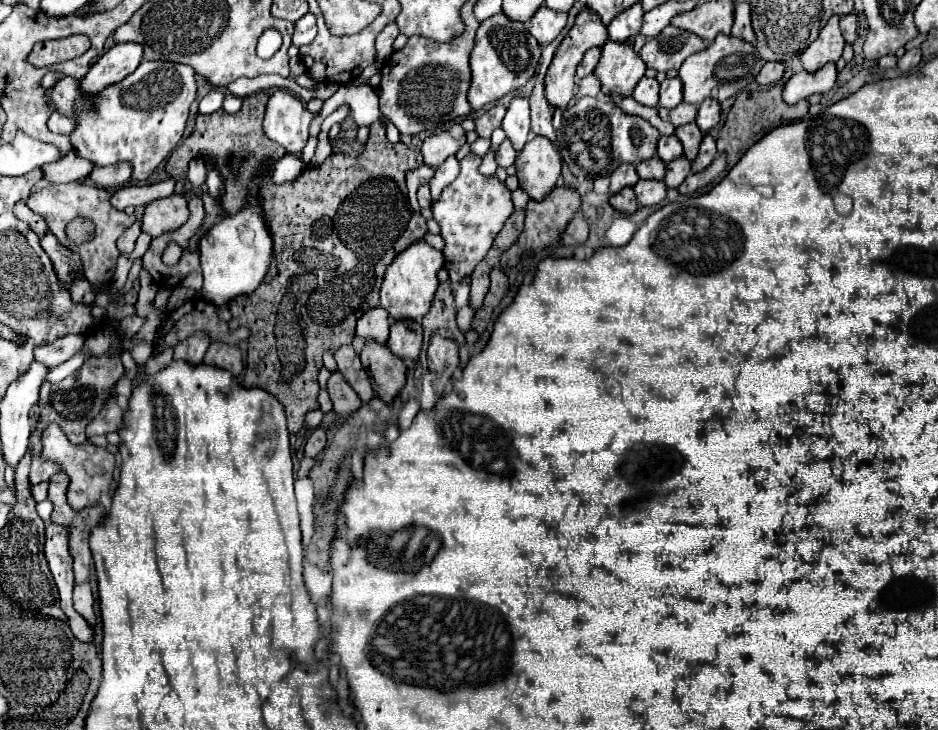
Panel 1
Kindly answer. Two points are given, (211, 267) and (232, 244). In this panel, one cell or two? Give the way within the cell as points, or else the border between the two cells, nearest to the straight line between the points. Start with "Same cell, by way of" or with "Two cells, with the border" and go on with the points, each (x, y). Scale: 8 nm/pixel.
Same cell, by way of (223, 257)

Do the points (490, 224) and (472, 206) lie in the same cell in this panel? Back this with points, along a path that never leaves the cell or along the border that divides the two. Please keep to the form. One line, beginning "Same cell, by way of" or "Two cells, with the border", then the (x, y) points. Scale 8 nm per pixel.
Same cell, by way of (485, 212)

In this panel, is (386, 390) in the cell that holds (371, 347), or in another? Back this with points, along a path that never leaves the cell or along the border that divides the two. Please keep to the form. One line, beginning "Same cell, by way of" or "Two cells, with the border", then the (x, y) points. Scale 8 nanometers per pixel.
Same cell, by way of (380, 369)

